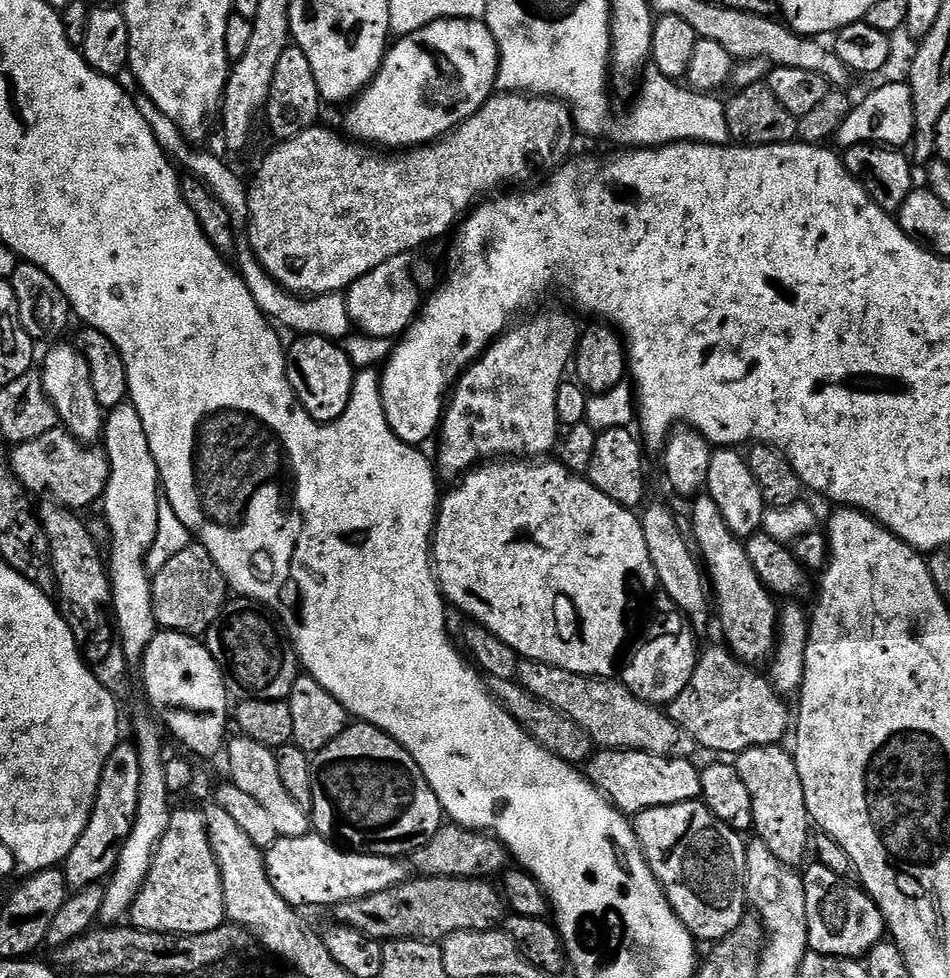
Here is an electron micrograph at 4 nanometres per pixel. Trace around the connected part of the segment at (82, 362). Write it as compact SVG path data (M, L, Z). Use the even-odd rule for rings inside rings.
M56 342L44 356L44 389L50 402L56 407L59 423L67 428L81 442L96 442L101 439L106 419L105 409L101 408L94 394L90 378L90 366L75 343Z

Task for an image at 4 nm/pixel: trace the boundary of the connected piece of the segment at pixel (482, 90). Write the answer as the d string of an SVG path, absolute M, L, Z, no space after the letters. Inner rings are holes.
M483 19L439 20L413 36L399 37L389 47L378 75L351 101L343 131L353 141L384 150L427 146L486 103L496 88L499 69L498 42Z

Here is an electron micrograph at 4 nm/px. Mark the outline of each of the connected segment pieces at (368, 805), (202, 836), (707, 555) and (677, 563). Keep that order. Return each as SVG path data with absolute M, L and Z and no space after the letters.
M363 722L349 723L348 729L342 734L338 734L338 738L334 738L334 742L330 742L330 746L326 746L318 753L311 757L312 762L312 785L314 786L314 798L312 799L312 810L310 813L311 823L314 825L315 831L319 835L335 842L337 845L343 846L345 849L362 852L366 856L391 856L393 858L404 858L411 854L414 850L418 850L422 846L426 846L432 841L432 838L438 834L438 830L445 823L444 807L438 802L438 798L434 794L434 790L430 786L430 782L426 782L426 778L422 774L422 770L418 766L418 762L414 762L414 758L409 754L400 743L392 736L387 736L380 728L375 728L373 724L365 724Z
M184 808L173 811L170 818L170 826L166 830L166 834L162 838L160 847L156 850L156 857L152 860L150 866L150 874L146 878L146 882L142 886L142 890L136 895L136 901L132 903L130 913L130 924L133 928L141 928L147 932L177 932L178 934L206 934L206 930L214 930L219 924L225 923L224 899L222 898L222 878L218 870L218 862L214 858L214 850L210 850L210 838L206 834L206 822L204 821L203 811L192 808Z
M705 495L704 509L696 520L690 536L702 557L703 567L714 589L714 600L720 603L720 624L724 627L727 647L732 655L749 666L760 666L775 653L778 639L778 604L773 593L758 578L741 537L735 536L718 510L718 502Z
M650 504L643 509L642 523L646 534L646 550L650 550L650 558L656 567L656 580L664 587L663 595L668 596L687 617L695 631L702 634L708 628L708 600L710 604L710 588L706 583L705 569L685 529L684 532L680 529L675 514L664 504Z

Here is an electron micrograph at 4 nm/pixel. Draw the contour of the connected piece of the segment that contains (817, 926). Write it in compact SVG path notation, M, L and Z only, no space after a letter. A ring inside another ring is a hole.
M819 862L813 863L813 868L802 877L806 892L806 921L809 922L807 947L811 951L823 956L864 958L875 944L885 939L884 915L863 887L838 882L836 875Z

